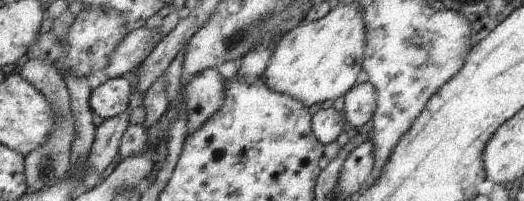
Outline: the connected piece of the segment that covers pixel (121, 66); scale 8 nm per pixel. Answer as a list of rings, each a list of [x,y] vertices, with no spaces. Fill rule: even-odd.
[[[142,27],[132,31],[113,54],[109,68],[104,73],[111,79],[124,77],[139,67],[162,41],[160,28]]]

